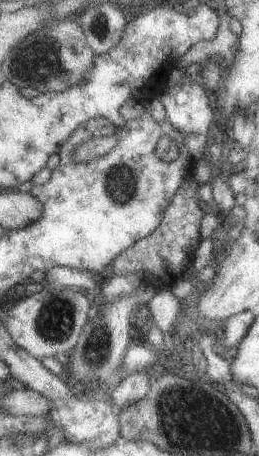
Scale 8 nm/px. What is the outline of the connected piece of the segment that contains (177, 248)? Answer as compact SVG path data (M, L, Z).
M188 175L180 187L174 193L174 199L162 213L160 225L144 239L136 241L128 249L124 249L114 261L112 261L112 271L120 277L124 273L146 273L144 281L150 281L156 291L172 287L176 281L182 279L186 269L194 263L194 251L198 243L202 241L200 237L200 219L204 217L204 209L198 203L196 197L196 181L192 175Z

